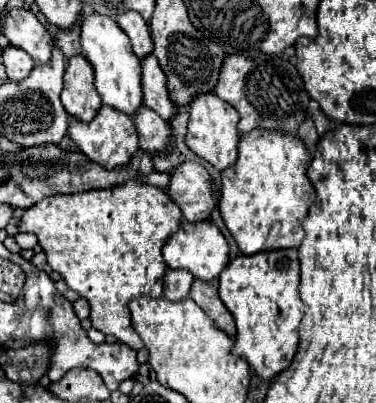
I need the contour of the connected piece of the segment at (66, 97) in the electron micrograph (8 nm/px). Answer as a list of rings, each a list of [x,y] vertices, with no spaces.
[[[73,56],[65,70],[65,88],[61,102],[65,110],[79,122],[91,122],[101,108],[101,98],[95,90],[95,74],[83,56]]]

